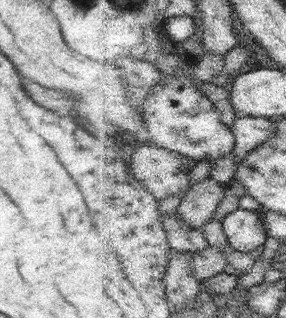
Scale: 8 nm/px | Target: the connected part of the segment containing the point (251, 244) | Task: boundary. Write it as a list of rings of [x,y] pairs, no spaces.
[[[240,208],[224,220],[230,244],[238,251],[253,252],[267,242],[270,236],[263,210]]]

